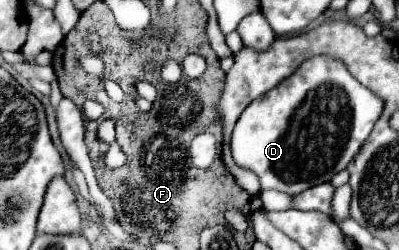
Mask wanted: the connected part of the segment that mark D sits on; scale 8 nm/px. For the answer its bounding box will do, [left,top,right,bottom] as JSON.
[231,56,383,194]

